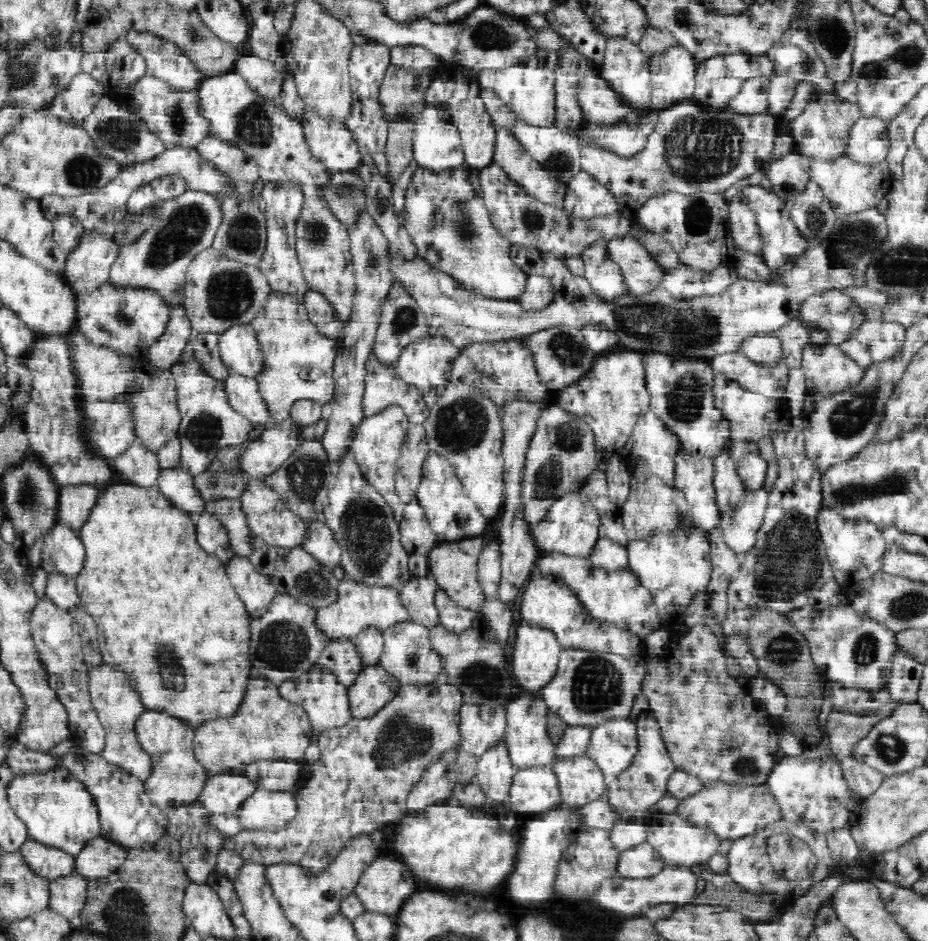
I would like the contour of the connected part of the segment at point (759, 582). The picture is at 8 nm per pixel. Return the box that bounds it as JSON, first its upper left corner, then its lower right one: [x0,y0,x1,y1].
[722,417,840,644]

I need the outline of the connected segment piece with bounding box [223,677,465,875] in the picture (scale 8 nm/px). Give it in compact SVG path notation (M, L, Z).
M442 677L428 684L401 686L396 696L374 716L352 717L343 725L322 732L319 736L320 758L304 765L301 781L292 792L296 812L284 828L278 831L261 829L253 833L243 831L228 838L223 849L238 852L247 862L264 867L285 863L300 866L310 875L320 875L334 863L349 839L360 834L369 835L384 824L399 822L410 814L407 800L411 788L444 752L456 751L460 747L460 708L464 704L462 691Z

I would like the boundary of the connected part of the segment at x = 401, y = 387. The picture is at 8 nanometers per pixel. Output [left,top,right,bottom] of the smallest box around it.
[362,354,430,425]

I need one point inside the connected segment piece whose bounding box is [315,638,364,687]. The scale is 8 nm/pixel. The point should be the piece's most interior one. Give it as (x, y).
(341, 657)

